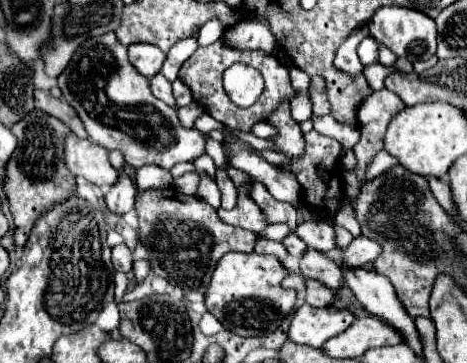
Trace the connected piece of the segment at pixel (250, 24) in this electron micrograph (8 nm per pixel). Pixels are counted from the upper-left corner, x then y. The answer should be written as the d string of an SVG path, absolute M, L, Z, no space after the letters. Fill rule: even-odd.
M263 16L241 20L223 34L223 40L227 46L239 50L265 50L273 54L279 48L275 36L271 34L271 26L263 20Z

